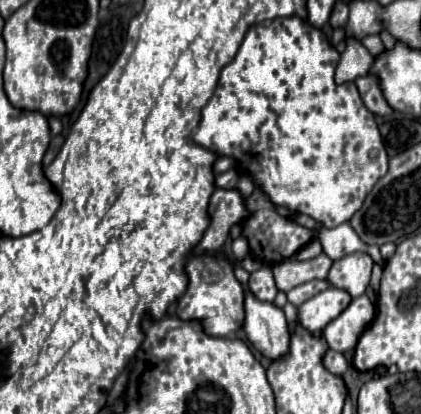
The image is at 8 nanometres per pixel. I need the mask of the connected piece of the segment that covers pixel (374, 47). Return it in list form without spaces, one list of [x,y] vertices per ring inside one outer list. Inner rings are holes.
[[[369,35],[368,38],[364,38],[361,43],[365,43],[365,47],[369,47],[369,53],[371,53],[373,57],[377,57],[381,51],[385,51],[379,35]]]

